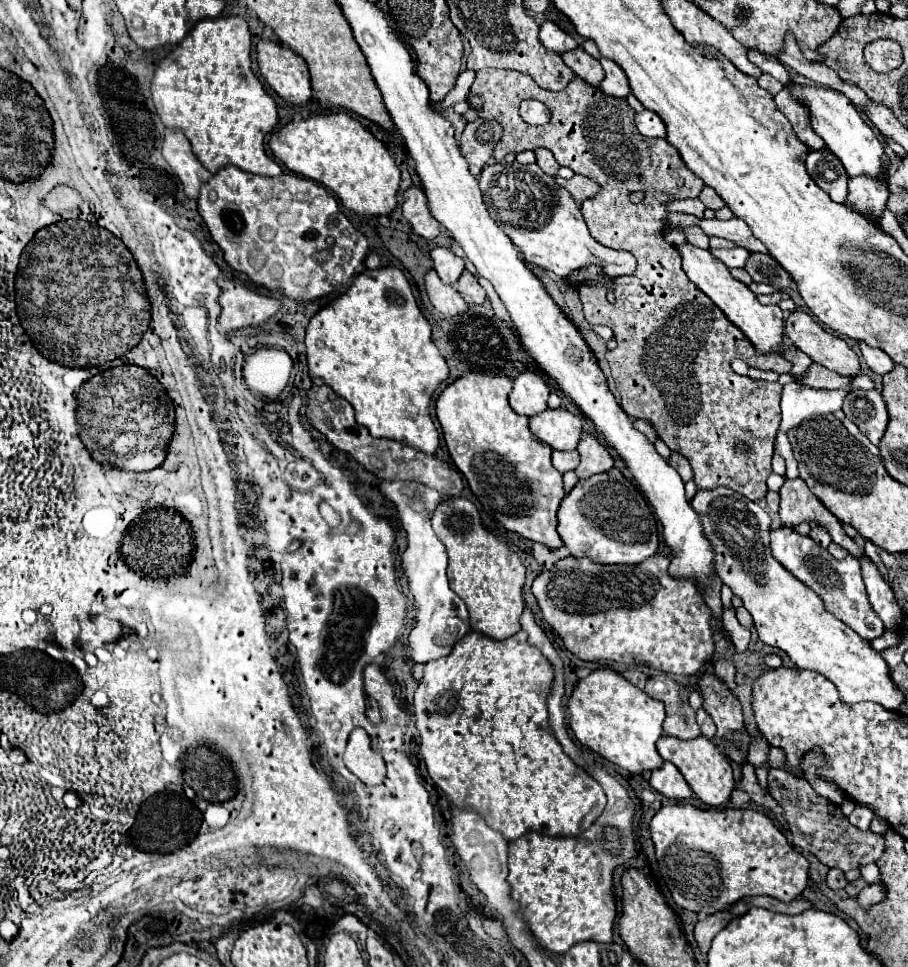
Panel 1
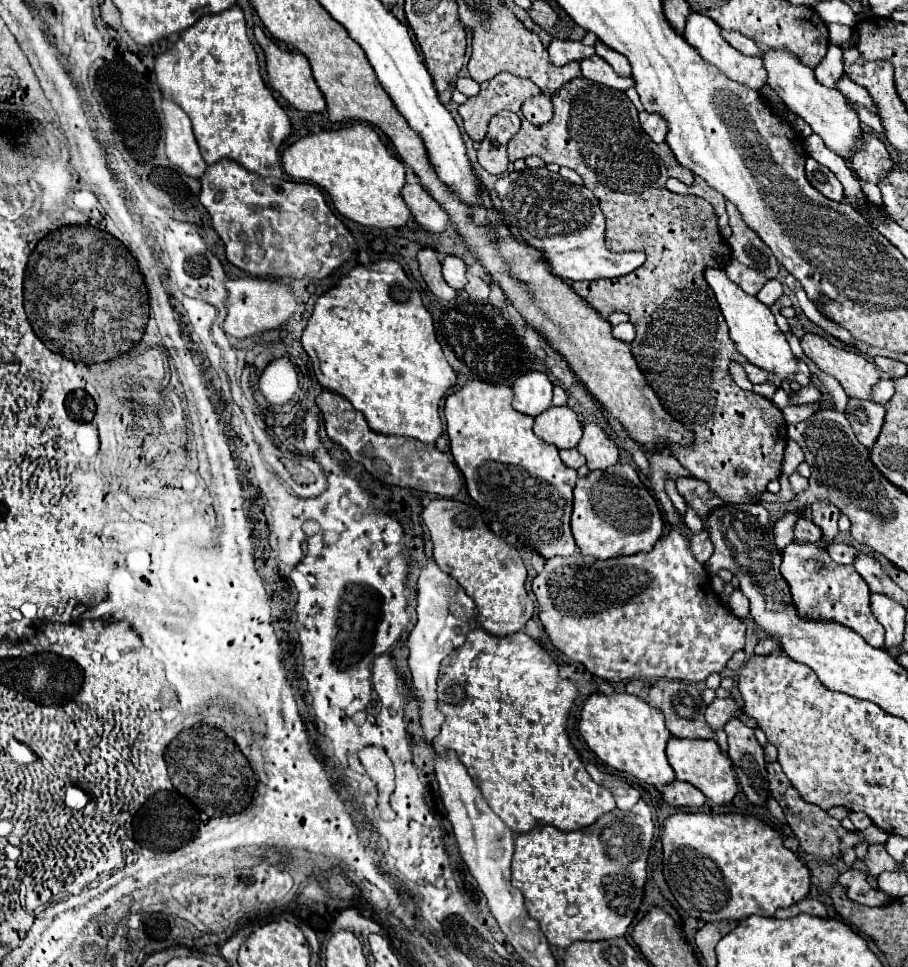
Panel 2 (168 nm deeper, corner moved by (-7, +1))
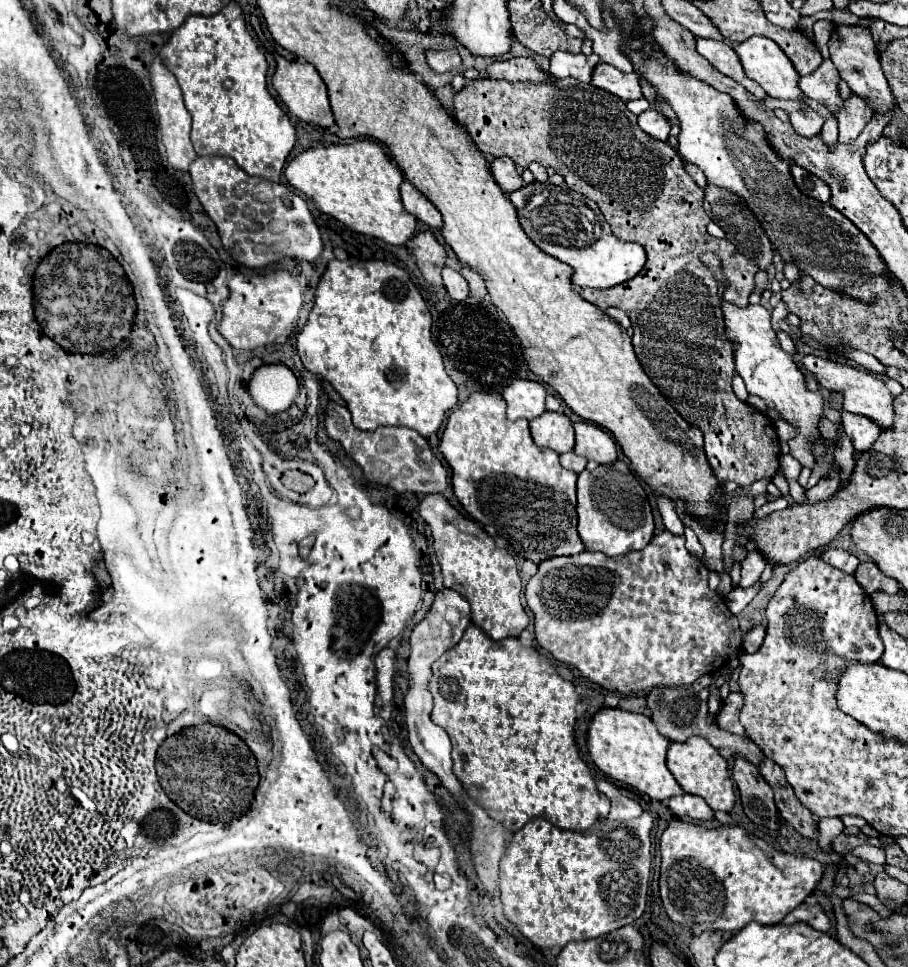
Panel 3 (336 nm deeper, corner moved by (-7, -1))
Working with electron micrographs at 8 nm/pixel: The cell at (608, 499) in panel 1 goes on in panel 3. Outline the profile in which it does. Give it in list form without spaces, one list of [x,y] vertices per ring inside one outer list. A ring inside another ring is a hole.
[[[621,460],[601,464],[593,472],[583,470],[577,480],[577,514],[579,536],[587,550],[599,550],[605,556],[621,556],[641,550],[653,536],[653,514],[647,494],[629,466]]]

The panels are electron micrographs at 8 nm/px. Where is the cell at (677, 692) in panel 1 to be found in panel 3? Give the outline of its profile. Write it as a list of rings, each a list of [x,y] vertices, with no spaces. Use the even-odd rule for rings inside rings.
[[[659,686],[659,688],[653,688],[647,694],[647,706],[653,712],[651,720],[655,722],[659,734],[669,738],[671,742],[685,742],[691,736],[703,736],[705,740],[709,740],[709,744],[713,744],[713,748],[717,748],[717,750],[729,748],[733,754],[741,756],[743,760],[747,760],[751,764],[759,764],[759,760],[763,760],[763,752],[759,752],[759,748],[747,736],[735,736],[727,730],[721,730],[715,724],[715,720],[707,712],[707,702],[703,702],[691,686],[679,686],[679,688]]]

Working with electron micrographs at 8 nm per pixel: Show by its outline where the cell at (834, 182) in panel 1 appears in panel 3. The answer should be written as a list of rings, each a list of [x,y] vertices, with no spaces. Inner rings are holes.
[[[795,164],[791,166],[791,174],[793,174],[793,180],[795,180],[797,188],[799,188],[805,196],[811,196],[811,198],[815,198],[815,200],[819,200],[819,202],[829,202],[831,192],[829,192],[827,184],[823,184],[821,178],[809,174],[807,170],[803,170],[803,168],[795,166]]]

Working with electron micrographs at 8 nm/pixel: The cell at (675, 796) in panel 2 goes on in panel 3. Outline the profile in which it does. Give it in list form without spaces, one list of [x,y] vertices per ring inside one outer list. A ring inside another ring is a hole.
[[[691,794],[675,796],[667,804],[673,810],[673,814],[677,814],[677,816],[689,816],[693,820],[713,820],[713,816],[715,816],[715,812],[699,796],[691,796]]]

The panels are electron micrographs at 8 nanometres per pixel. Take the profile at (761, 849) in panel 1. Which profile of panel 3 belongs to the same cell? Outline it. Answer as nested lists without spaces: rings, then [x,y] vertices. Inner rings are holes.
[[[673,820],[663,832],[659,846],[661,846],[659,892],[665,914],[673,922],[689,926],[693,934],[701,934],[705,930],[739,932],[749,922],[757,922],[763,926],[779,924],[791,910],[795,910],[815,890],[815,886],[827,874],[827,868],[817,860],[801,854],[777,852],[761,838],[737,826],[705,830],[689,822]]]

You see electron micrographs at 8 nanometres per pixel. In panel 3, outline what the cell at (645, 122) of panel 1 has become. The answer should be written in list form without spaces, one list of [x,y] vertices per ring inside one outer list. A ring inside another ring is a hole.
[[[655,108],[639,114],[639,128],[643,132],[647,132],[649,136],[661,140],[661,142],[667,142],[667,136],[669,136],[669,122],[663,114],[659,114]]]

